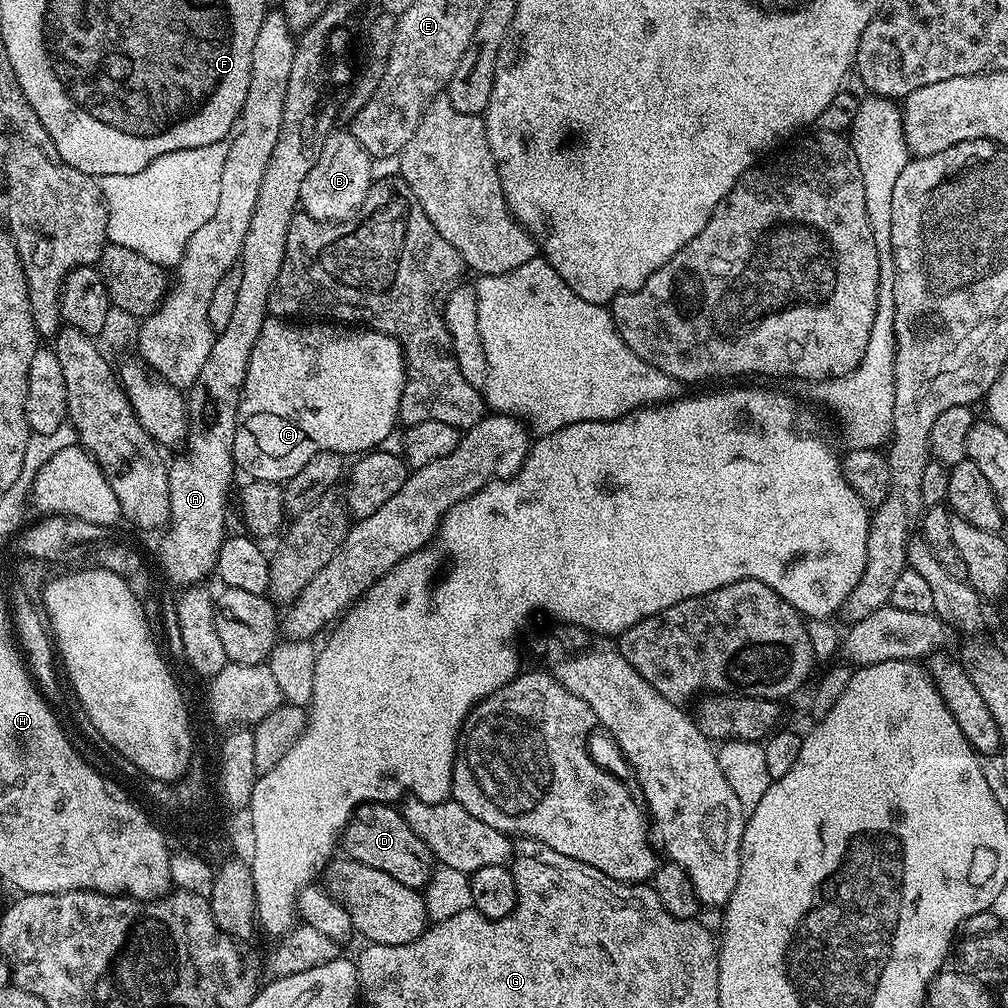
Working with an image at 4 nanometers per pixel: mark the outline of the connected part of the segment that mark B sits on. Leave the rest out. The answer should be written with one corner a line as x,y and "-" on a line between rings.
329,131
310,174
306,174
306,182
302,182
300,208
315,220
343,222
353,219
374,183
372,162
373,157
360,145
358,138
352,136
351,131

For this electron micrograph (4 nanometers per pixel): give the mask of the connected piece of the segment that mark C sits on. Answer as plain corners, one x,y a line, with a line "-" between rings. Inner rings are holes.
269,318
265,320
264,325
262,326
262,334
258,334
258,342
254,342
254,350
250,354
250,366
246,370
246,382
244,383
242,394
240,395
240,409
236,415
236,433
234,434
234,446
232,447
232,456
235,467
239,469
239,471
241,468
246,474
245,477
254,480
269,480
271,484
280,484
281,482
287,482
294,479
302,470
302,466
306,466
306,462
310,462
310,458
314,458
314,454
318,454
319,452
338,452
341,456
348,458
351,457
351,452
356,452
355,454
367,454
373,450
379,449
381,445
383,445
380,443
391,434
392,427
397,427
405,375
404,351
400,349
400,343
392,336
376,332
372,328
365,328
363,326
337,326
332,322
289,322
284,318

